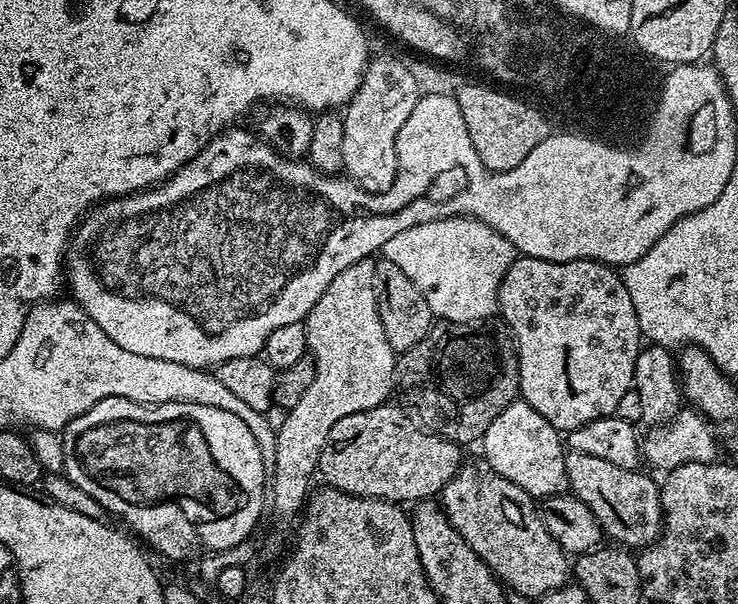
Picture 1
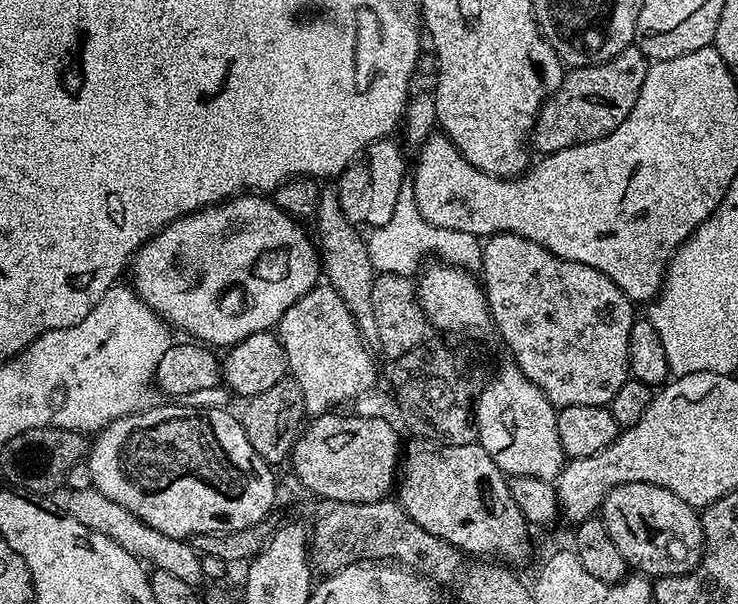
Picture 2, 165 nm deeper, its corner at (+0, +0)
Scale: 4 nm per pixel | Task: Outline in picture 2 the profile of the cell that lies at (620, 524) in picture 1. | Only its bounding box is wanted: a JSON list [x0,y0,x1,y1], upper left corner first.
[598,482,704,578]

